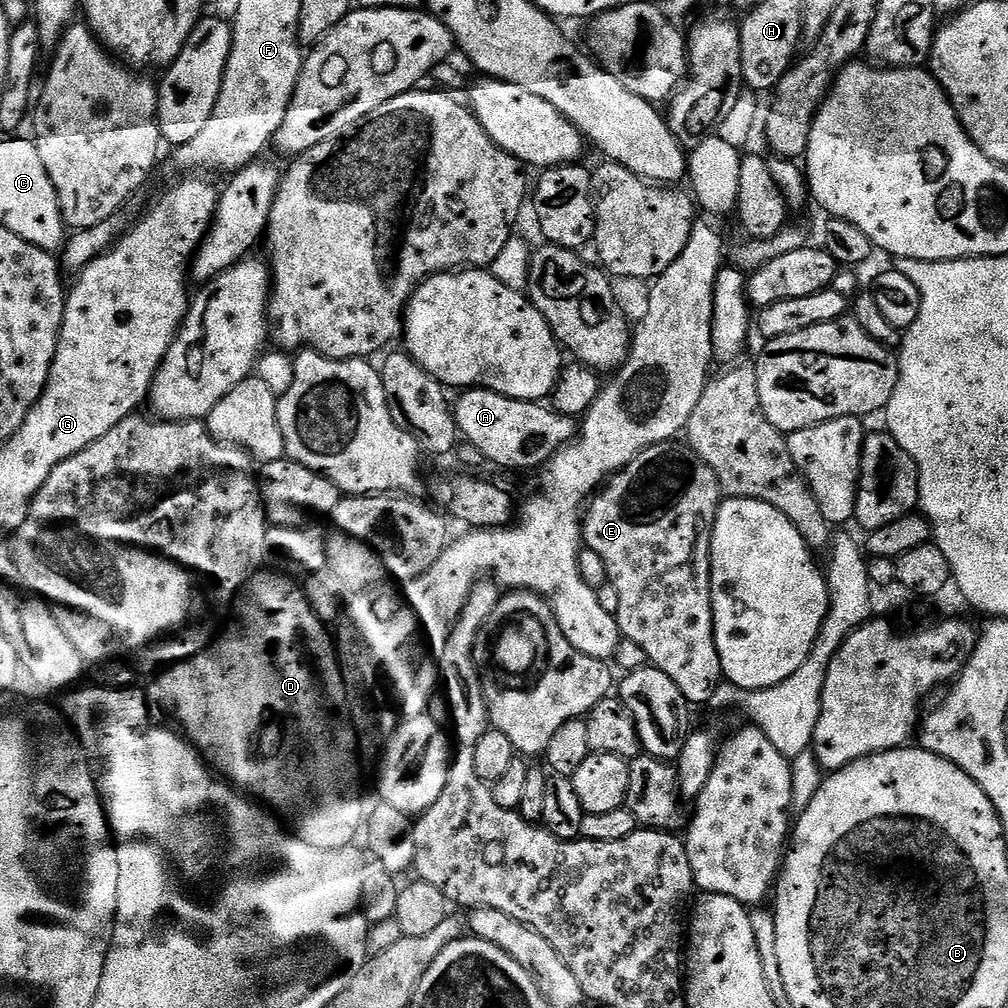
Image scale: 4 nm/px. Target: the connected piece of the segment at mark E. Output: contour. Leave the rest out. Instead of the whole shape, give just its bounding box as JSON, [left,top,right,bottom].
[582,442,724,706]

